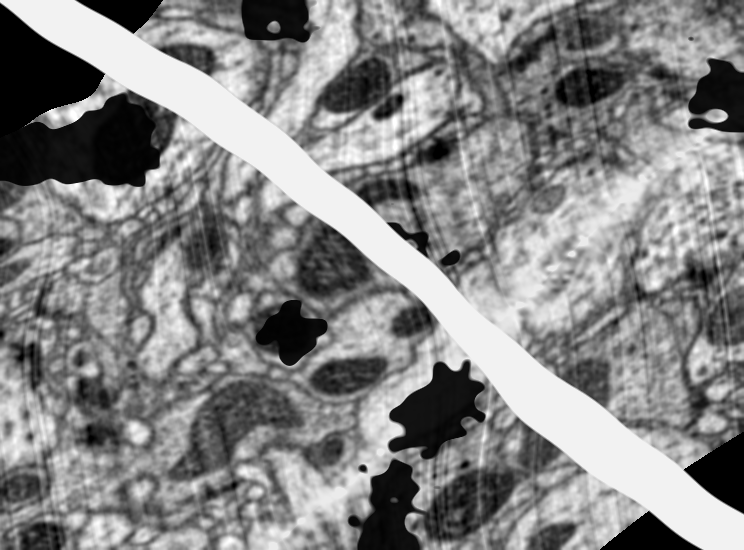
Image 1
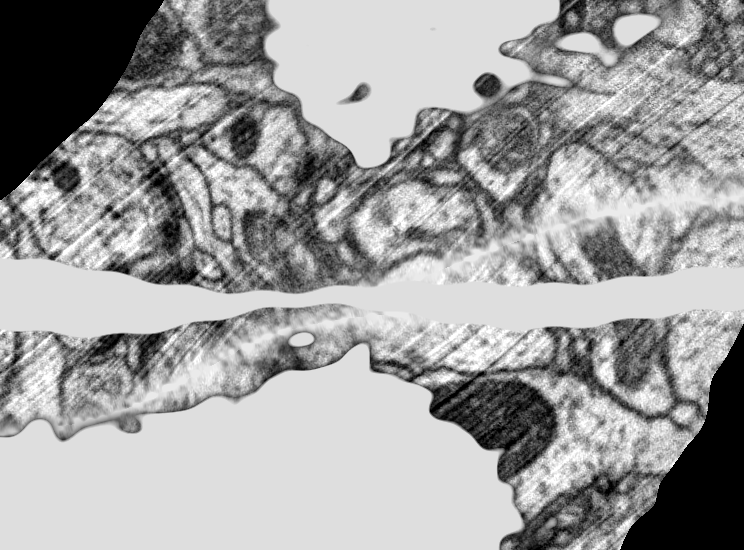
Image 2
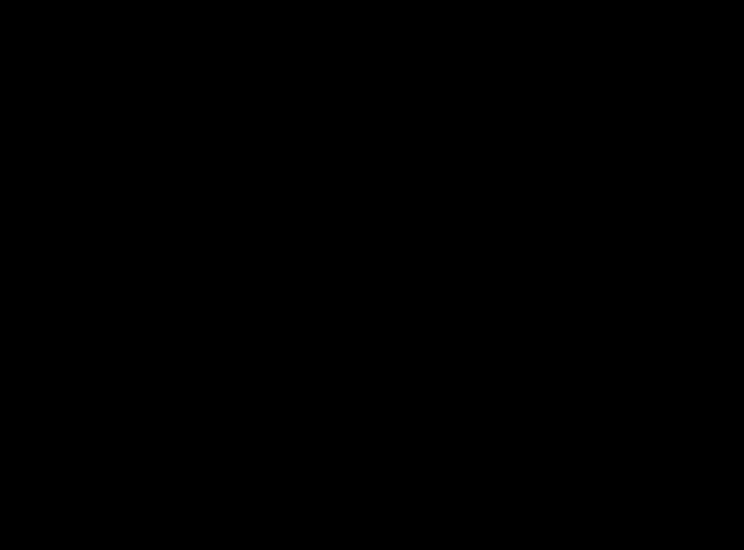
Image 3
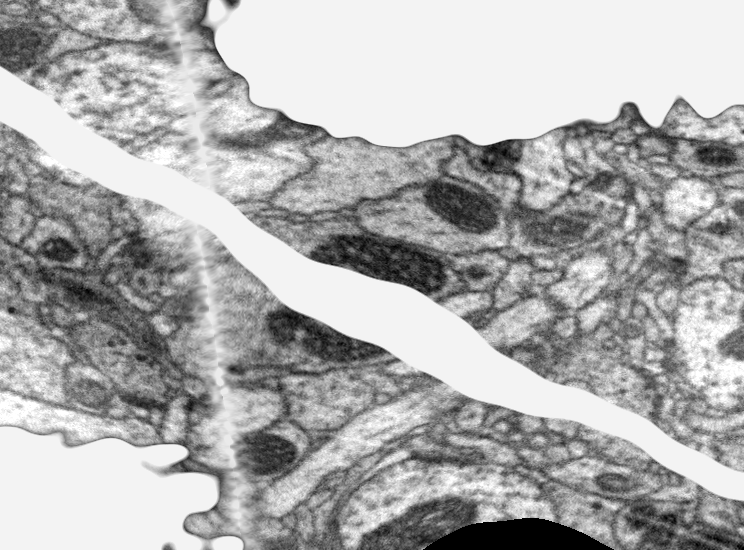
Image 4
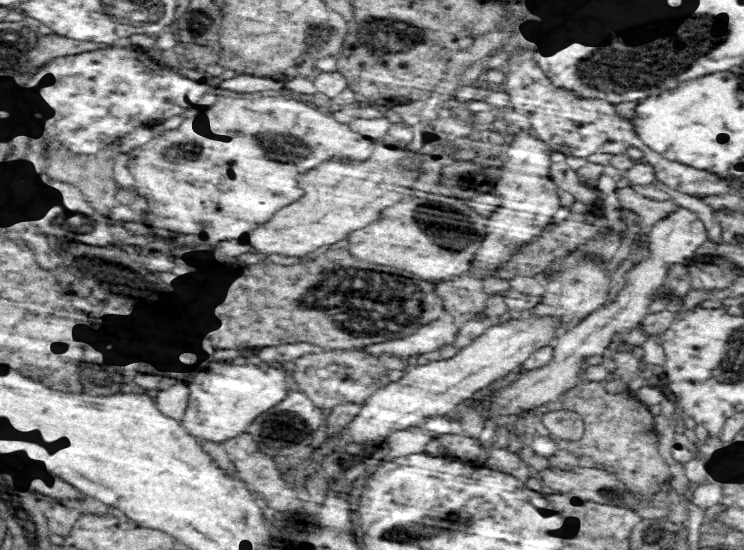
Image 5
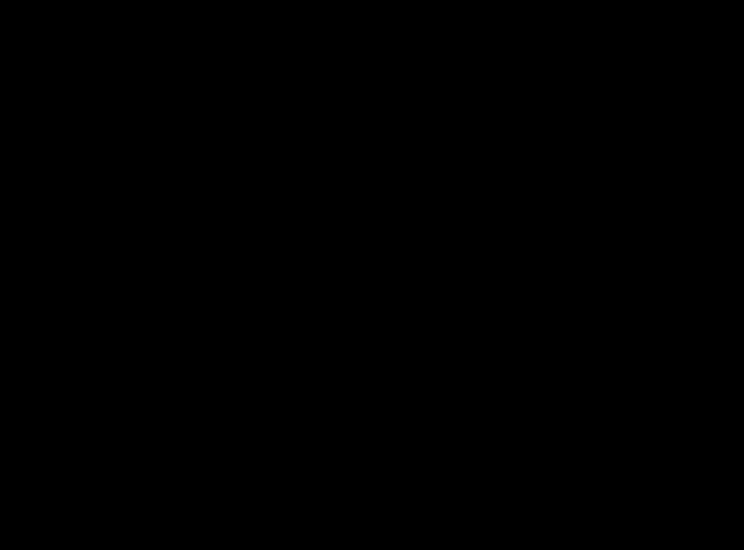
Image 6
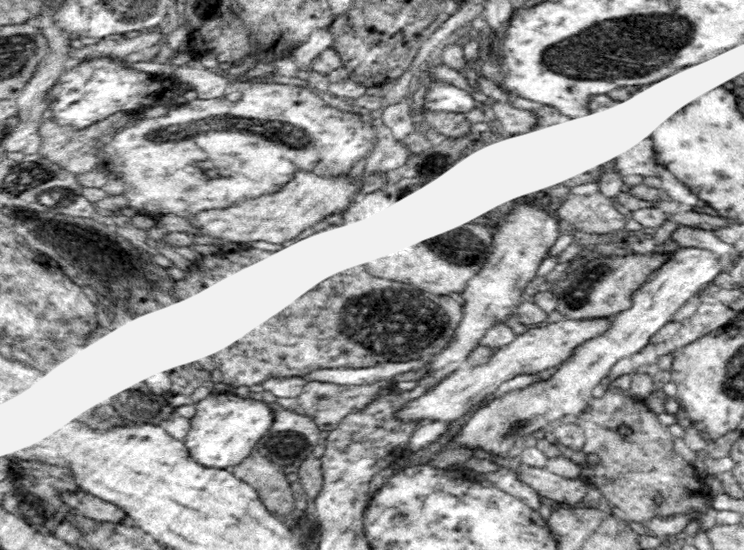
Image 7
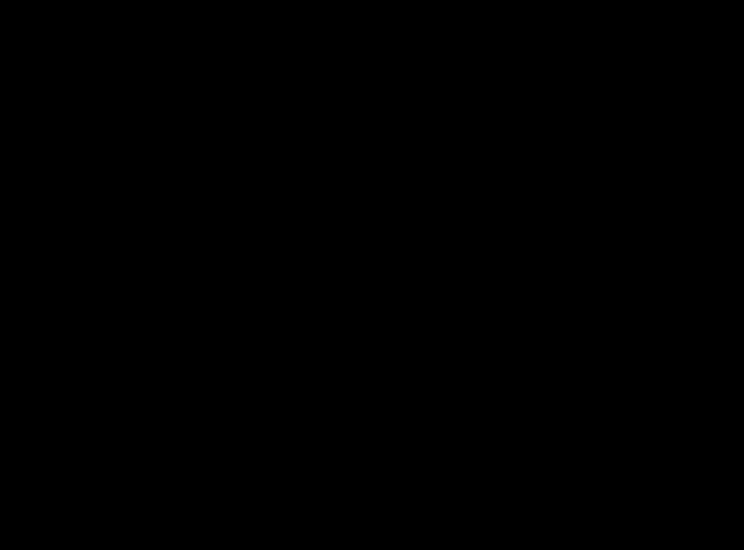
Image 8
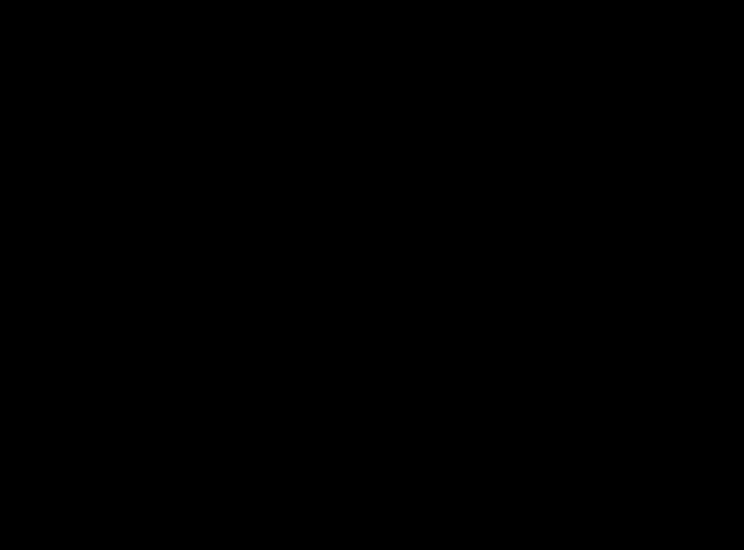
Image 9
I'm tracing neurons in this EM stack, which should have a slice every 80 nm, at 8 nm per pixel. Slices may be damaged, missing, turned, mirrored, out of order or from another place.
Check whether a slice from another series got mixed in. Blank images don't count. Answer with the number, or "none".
2

